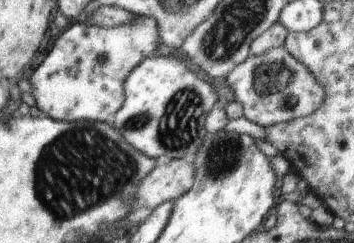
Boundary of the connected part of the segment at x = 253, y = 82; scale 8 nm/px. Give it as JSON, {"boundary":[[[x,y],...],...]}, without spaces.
{"boundary":[[[284,46],[261,56],[250,55],[226,78],[235,100],[244,109],[244,117],[262,127],[309,116],[321,106],[325,94],[313,75]]]}

